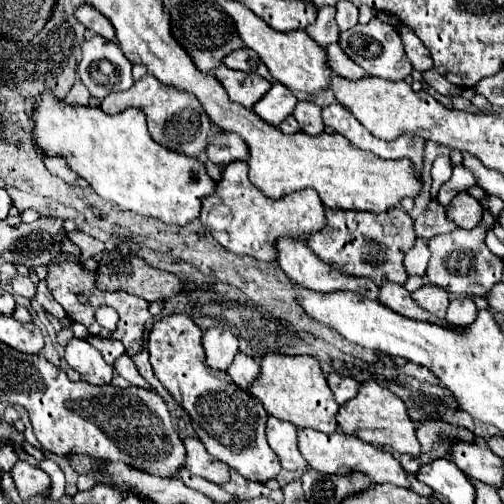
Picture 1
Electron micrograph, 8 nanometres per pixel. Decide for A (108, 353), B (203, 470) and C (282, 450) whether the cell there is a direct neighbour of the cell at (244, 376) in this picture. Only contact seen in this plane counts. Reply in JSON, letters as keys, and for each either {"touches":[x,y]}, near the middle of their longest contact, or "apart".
{"A":"apart","B":"apart","C":"apart"}

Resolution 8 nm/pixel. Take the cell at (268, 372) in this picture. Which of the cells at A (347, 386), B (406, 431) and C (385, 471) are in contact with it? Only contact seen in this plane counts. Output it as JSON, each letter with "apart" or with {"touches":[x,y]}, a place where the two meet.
{"A":{"touches":[331,391]},"B":{"touches":[336,418]},"C":{"touches":[318,430]}}

